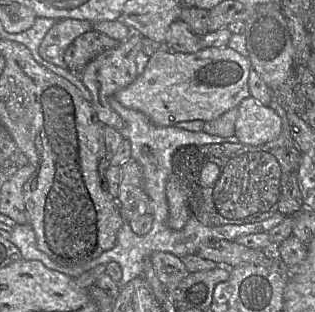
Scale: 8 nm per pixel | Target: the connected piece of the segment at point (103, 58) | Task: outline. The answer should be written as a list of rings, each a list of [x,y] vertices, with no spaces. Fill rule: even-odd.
[[[131,32],[130,36],[118,44],[117,47],[104,51],[93,58],[81,71],[76,74],[91,93],[91,104],[98,119],[105,125],[121,130],[125,123],[112,109],[109,97],[130,85],[138,76],[136,72],[136,56],[141,51],[143,36],[138,32]]]

